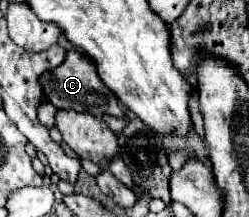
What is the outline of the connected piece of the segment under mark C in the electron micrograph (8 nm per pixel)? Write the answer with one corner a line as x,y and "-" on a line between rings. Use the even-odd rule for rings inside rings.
68,50
66,58
60,66
40,76
40,86
46,96
46,100
56,106
58,110
76,110
76,112
90,112
96,118
102,118
106,114
112,116
124,116
122,106
118,104
118,98
114,92
98,78
96,68
90,58
80,54
78,50

